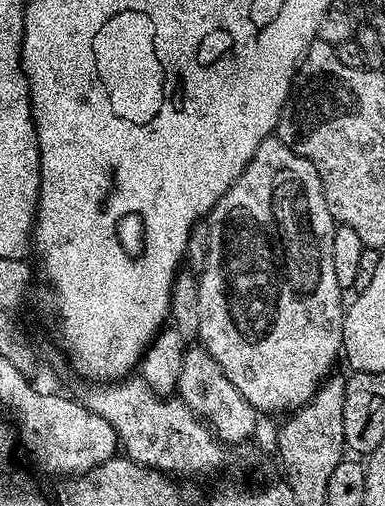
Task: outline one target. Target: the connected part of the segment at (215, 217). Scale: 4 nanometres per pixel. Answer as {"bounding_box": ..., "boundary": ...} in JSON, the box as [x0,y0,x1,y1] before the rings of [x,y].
{"bounding_box":[198,136,344,414],"boundary":[[[277,136],[267,137],[260,147],[256,147],[256,155],[248,163],[248,167],[234,180],[232,187],[222,198],[216,202],[208,214],[210,238],[208,239],[208,255],[204,267],[198,277],[198,294],[200,295],[200,331],[198,337],[202,348],[206,349],[216,363],[236,383],[236,391],[252,403],[259,414],[282,413],[291,411],[306,405],[314,397],[318,386],[331,376],[334,360],[339,359],[343,352],[342,346],[342,321],[344,314],[344,291],[337,285],[336,272],[332,267],[332,235],[336,228],[336,222],[328,211],[328,203],[324,199],[324,191],[320,183],[320,175],[316,167],[308,159],[296,155],[290,150],[289,145],[279,141]]]}

